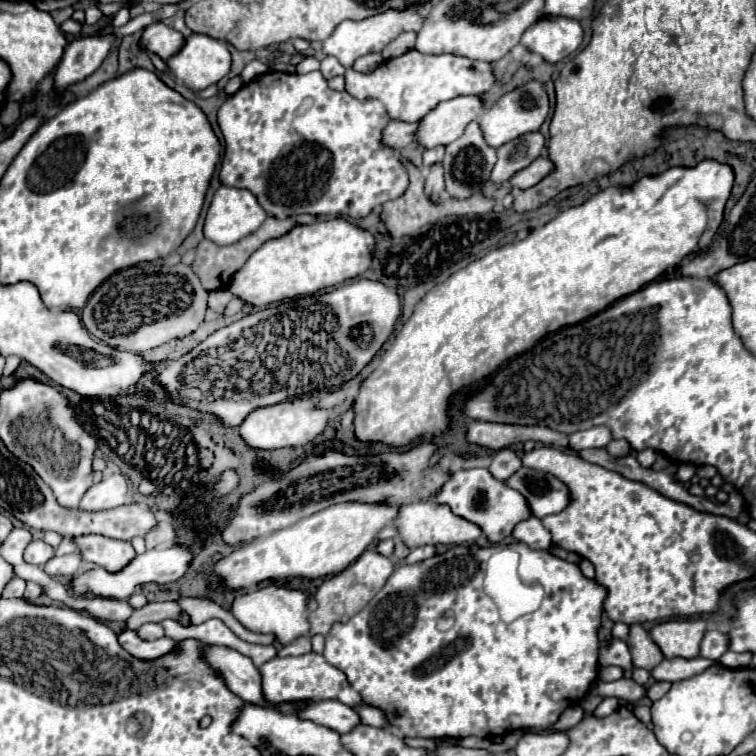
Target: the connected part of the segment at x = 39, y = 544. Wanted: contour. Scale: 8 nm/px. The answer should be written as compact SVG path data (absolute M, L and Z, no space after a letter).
M32 541L24 551L24 561L32 565L44 565L54 555L54 549L44 541Z

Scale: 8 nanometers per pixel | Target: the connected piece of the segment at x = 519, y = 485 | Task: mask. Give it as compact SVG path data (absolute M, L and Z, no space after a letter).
M526 465L512 473L504 483L524 495L534 517L560 513L570 499L568 489L554 475L548 475Z

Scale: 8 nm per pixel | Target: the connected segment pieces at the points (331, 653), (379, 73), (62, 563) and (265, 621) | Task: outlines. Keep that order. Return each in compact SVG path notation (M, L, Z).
M514 543L514 549L522 553L520 565L518 565L518 555L492 555L494 547L458 545L458 547L450 547L446 553L434 555L426 561L420 561L414 565L402 565L402 567L394 569L394 573L388 577L386 585L370 599L370 603L360 613L356 613L346 623L336 623L330 629L330 633L326 635L324 657L328 659L328 663L332 663L334 667L340 667L346 673L352 687L356 687L356 691L360 691L364 703L386 709L388 713L400 713L400 717L394 717L392 725L400 727L406 737L426 737L426 739L464 739L468 735L496 737L496 735L506 735L506 733L512 733L516 729L526 729L526 727L550 727L552 723L556 723L556 719L560 717L560 713L566 707L578 705L582 701L590 683L598 677L598 635L596 635L596 631L600 627L602 601L604 601L606 591L596 581L586 579L580 573L578 565L562 561L560 557L552 555L550 551L534 551L524 543Z
M406 51L400 57L384 61L370 73L360 73L348 69L346 75L346 91L356 99L376 97L384 103L390 119L400 121L420 121L428 111L432 111L438 103L452 99L456 95L482 95L486 93L496 77L494 65L488 61L470 61L462 55L424 55L420 51Z
M72 553L72 555L66 555L66 557L58 557L54 555L44 567L42 571L48 573L50 577L70 577L74 575L78 569L80 569L80 553Z
M258 585L244 593L238 593L232 601L232 615L250 631L256 633L272 633L278 643L288 645L300 637L308 637L310 621L308 621L308 595L304 591L292 587Z

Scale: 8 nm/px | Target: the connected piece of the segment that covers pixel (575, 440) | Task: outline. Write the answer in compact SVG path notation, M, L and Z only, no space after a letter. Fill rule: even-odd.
M590 427L586 431L576 431L570 435L570 447L576 449L592 449L606 447L612 441L612 433L608 427Z

